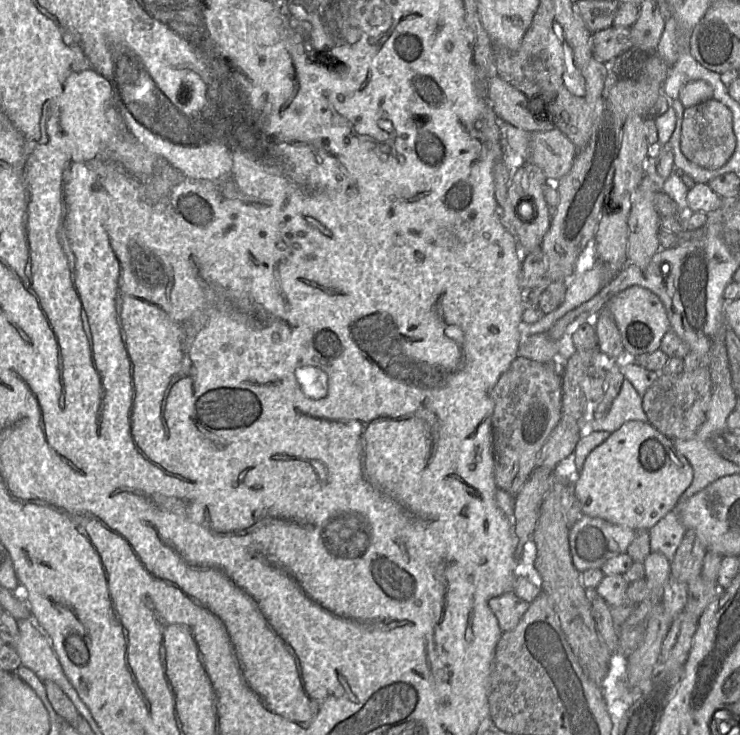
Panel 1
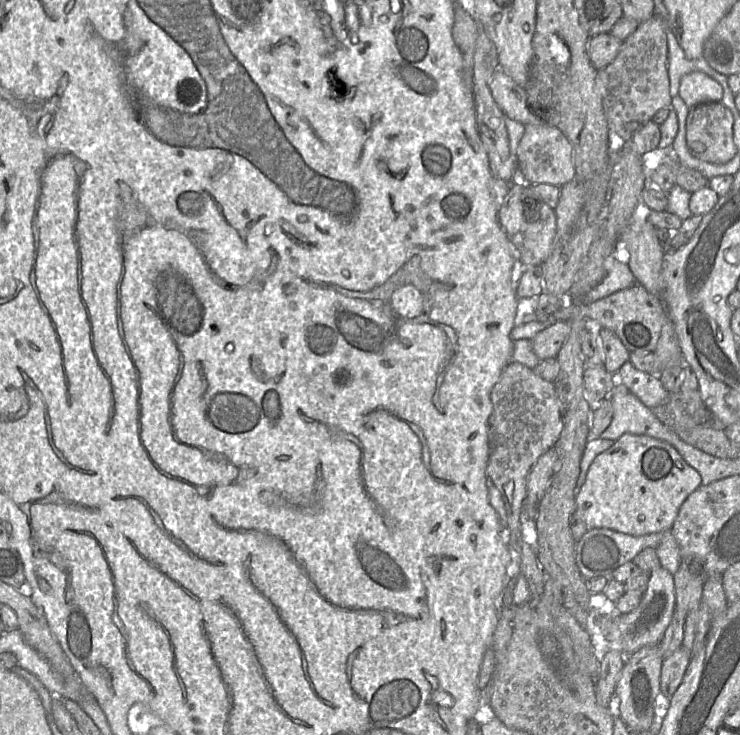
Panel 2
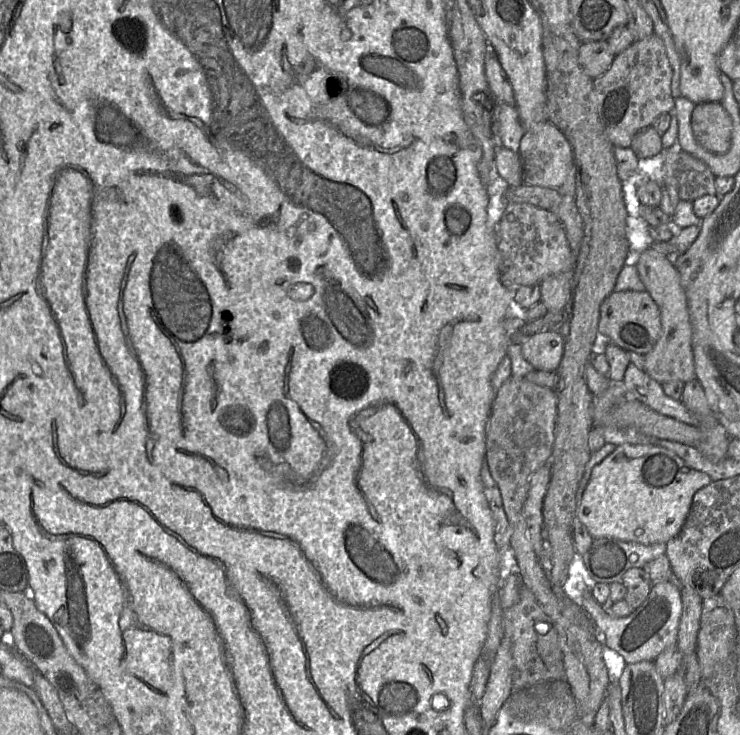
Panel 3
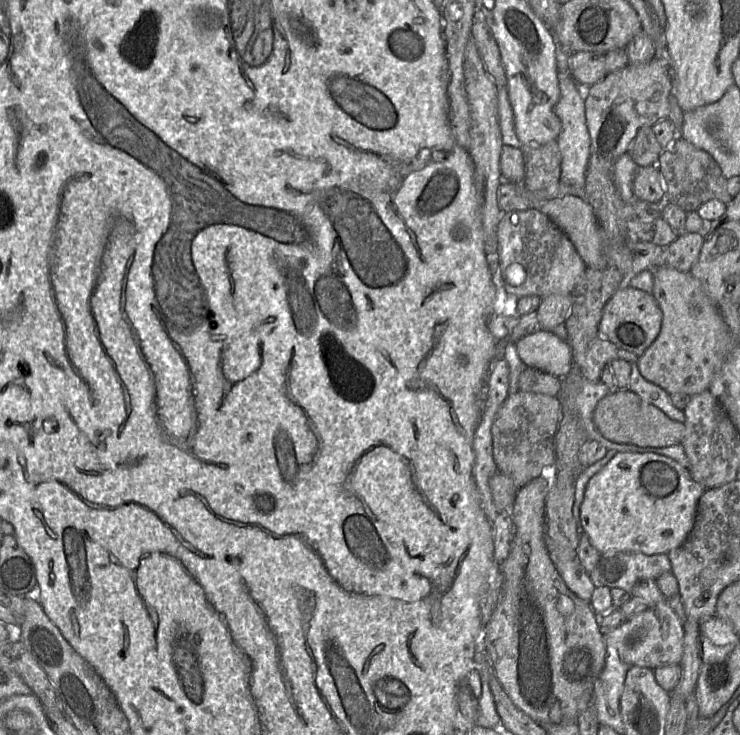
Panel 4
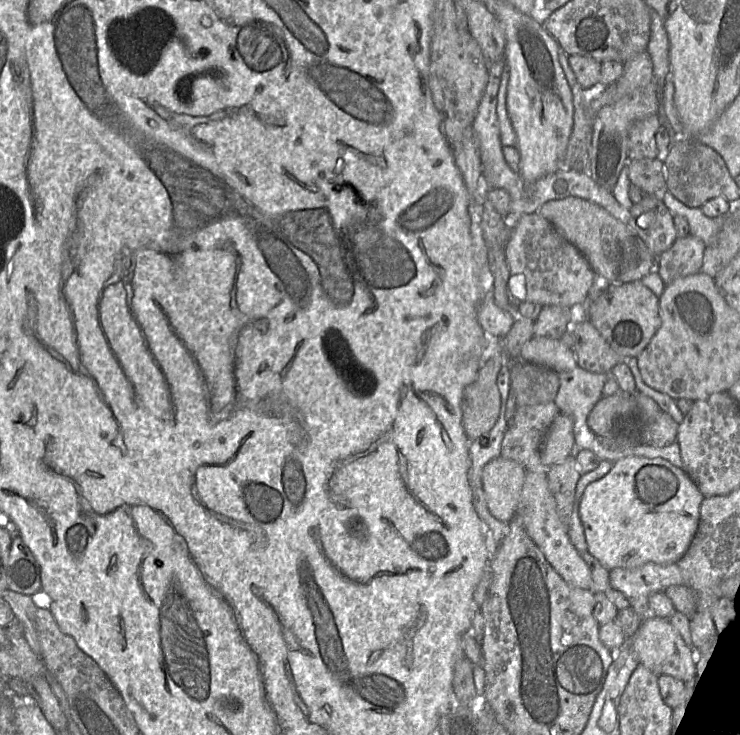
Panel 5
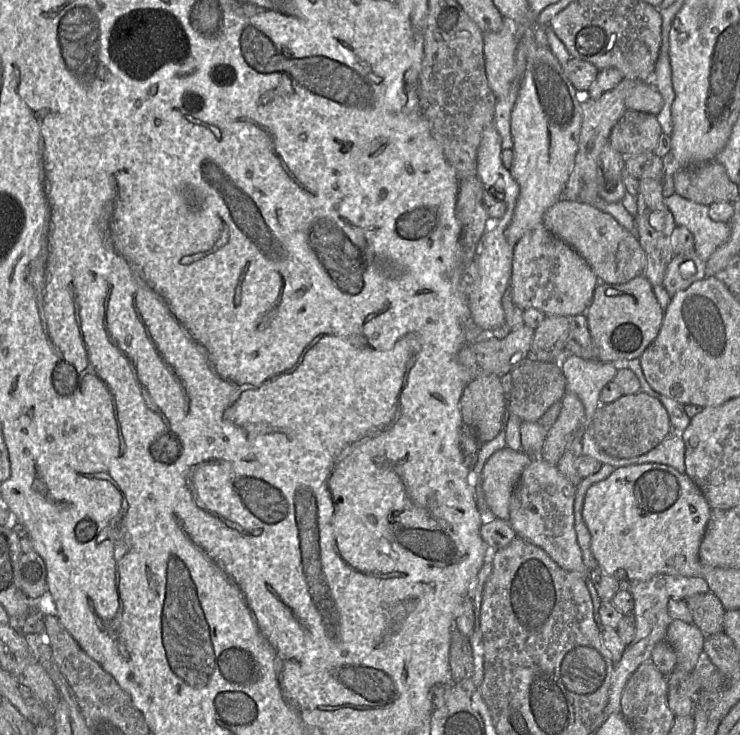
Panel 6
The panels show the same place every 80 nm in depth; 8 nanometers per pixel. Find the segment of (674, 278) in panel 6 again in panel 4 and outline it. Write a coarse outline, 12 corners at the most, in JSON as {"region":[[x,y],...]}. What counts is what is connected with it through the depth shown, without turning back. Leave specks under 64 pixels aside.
{"region":[[679,234],[668,246],[664,266],[689,273],[705,238]]}

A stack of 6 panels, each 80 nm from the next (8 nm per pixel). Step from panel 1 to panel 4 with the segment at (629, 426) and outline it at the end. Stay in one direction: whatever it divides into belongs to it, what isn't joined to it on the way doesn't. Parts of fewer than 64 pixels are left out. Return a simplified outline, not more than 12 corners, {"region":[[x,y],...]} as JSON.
{"region":[[617,452],[586,486],[599,554],[668,555],[705,490],[652,452]]}

